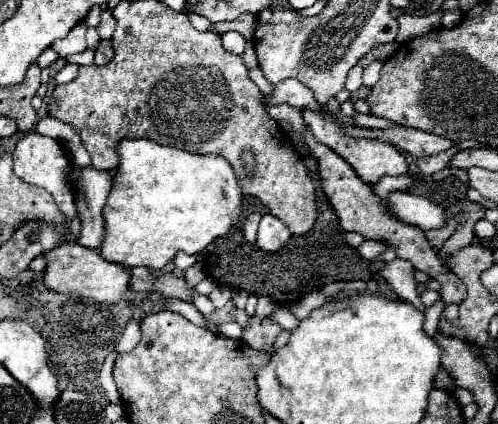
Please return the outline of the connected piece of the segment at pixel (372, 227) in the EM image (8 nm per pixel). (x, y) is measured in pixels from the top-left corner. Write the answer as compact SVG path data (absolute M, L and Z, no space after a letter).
M305 128L305 132L303 132L303 142L311 148L311 154L319 160L319 172L321 172L321 180L323 180L323 192L329 198L331 206L335 208L335 212L339 216L339 222L341 222L341 228L345 232L357 232L365 240L379 240L379 242L383 242L385 246L393 248L399 258L405 258L417 270L427 272L433 280L437 280L443 286L441 298L445 300L445 304L449 304L449 302L457 302L457 304L463 302L463 298L467 294L465 284L461 282L461 278L457 278L453 272L449 272L439 262L439 254L429 246L429 242L425 238L425 232L421 228L417 228L417 226L411 226L407 222L397 220L389 212L387 202L383 198L379 198L365 182L361 182L361 178L357 178L357 174L353 172L353 168L341 156L337 156L333 150L329 150L329 146L317 142L313 138L313 134L311 134L309 128Z

